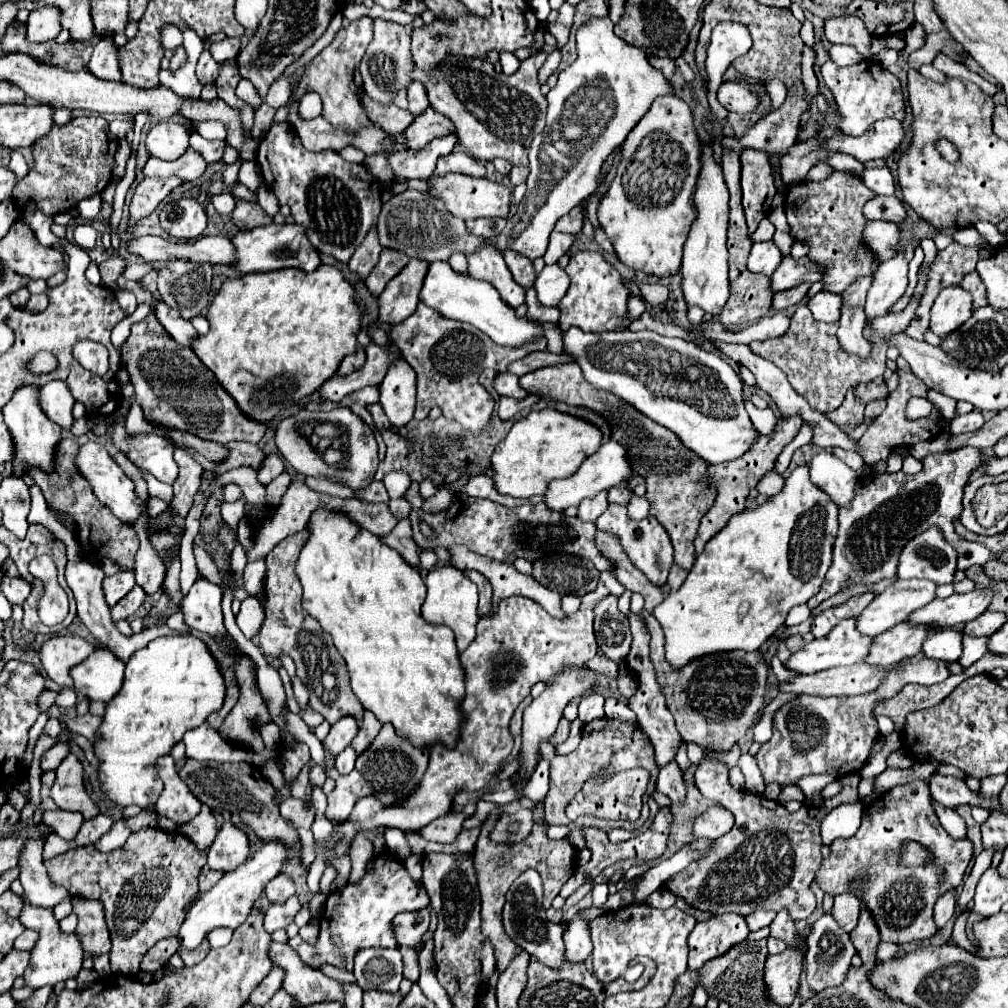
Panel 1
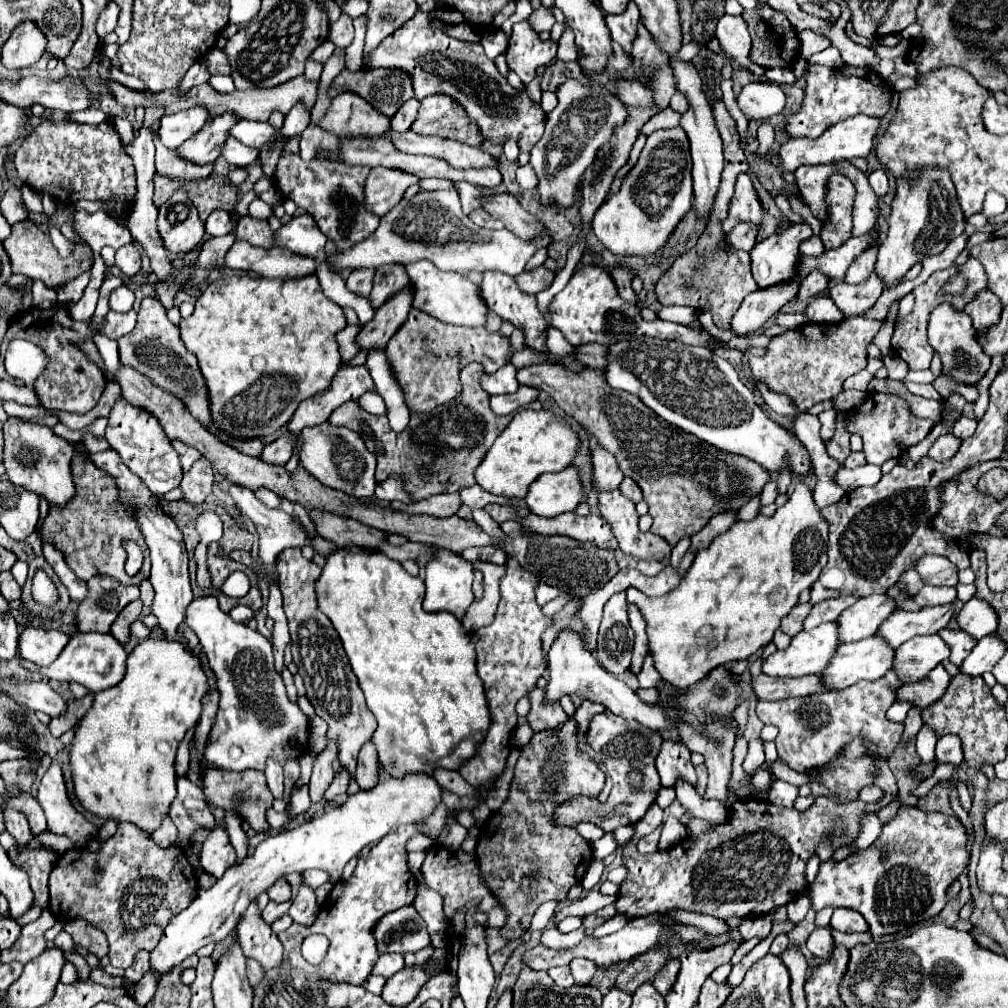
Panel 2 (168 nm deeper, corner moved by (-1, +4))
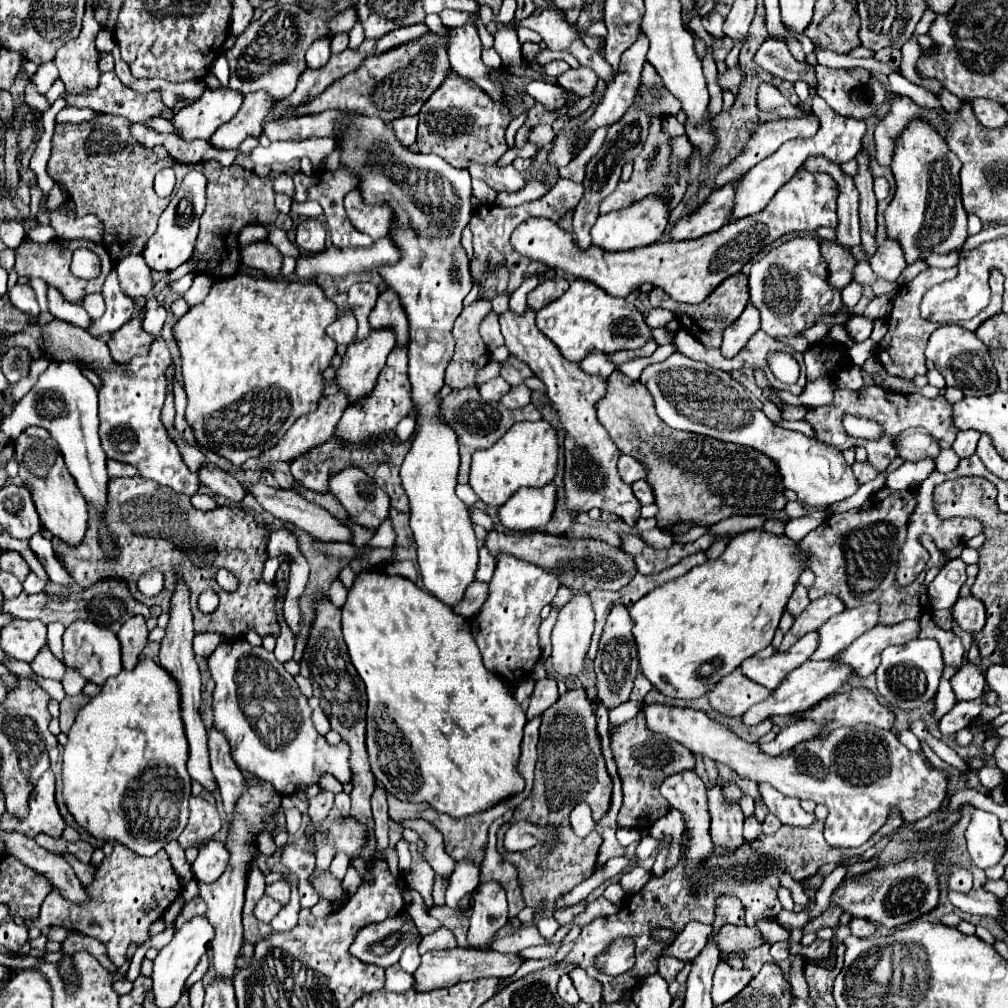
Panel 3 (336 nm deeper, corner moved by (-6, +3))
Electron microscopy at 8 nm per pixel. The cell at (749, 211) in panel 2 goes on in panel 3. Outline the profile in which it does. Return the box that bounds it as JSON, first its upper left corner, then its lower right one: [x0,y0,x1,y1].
[672,178,742,240]

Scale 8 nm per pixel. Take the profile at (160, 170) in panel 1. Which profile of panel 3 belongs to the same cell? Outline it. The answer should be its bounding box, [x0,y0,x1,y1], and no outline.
[208,92,274,150]

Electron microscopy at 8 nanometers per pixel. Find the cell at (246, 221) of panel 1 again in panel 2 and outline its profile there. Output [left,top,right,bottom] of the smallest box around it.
[235,217,273,249]

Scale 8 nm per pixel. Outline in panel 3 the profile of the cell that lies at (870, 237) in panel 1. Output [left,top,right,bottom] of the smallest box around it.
[720,304,760,358]

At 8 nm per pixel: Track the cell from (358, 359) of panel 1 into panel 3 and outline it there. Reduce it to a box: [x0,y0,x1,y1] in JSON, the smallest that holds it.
[326,312,356,348]

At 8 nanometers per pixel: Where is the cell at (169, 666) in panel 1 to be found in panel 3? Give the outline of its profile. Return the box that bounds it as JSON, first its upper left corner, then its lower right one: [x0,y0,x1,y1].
[62,658,190,856]

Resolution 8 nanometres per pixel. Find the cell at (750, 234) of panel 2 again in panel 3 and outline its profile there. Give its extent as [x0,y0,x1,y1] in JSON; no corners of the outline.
[510,168,836,304]

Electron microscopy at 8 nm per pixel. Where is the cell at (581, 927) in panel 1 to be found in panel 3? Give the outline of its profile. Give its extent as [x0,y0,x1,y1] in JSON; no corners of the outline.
[570,968,602,1004]

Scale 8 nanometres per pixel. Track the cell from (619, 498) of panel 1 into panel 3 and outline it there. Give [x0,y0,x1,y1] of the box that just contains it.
[632,480,654,504]

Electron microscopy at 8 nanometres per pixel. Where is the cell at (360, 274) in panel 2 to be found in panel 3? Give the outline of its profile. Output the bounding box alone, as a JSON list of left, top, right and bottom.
[348,282,378,340]

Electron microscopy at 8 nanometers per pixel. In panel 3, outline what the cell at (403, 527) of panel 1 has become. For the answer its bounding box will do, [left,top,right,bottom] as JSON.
[252,482,352,542]

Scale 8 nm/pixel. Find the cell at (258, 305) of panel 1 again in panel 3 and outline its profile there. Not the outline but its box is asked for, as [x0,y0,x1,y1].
[174,274,338,466]

